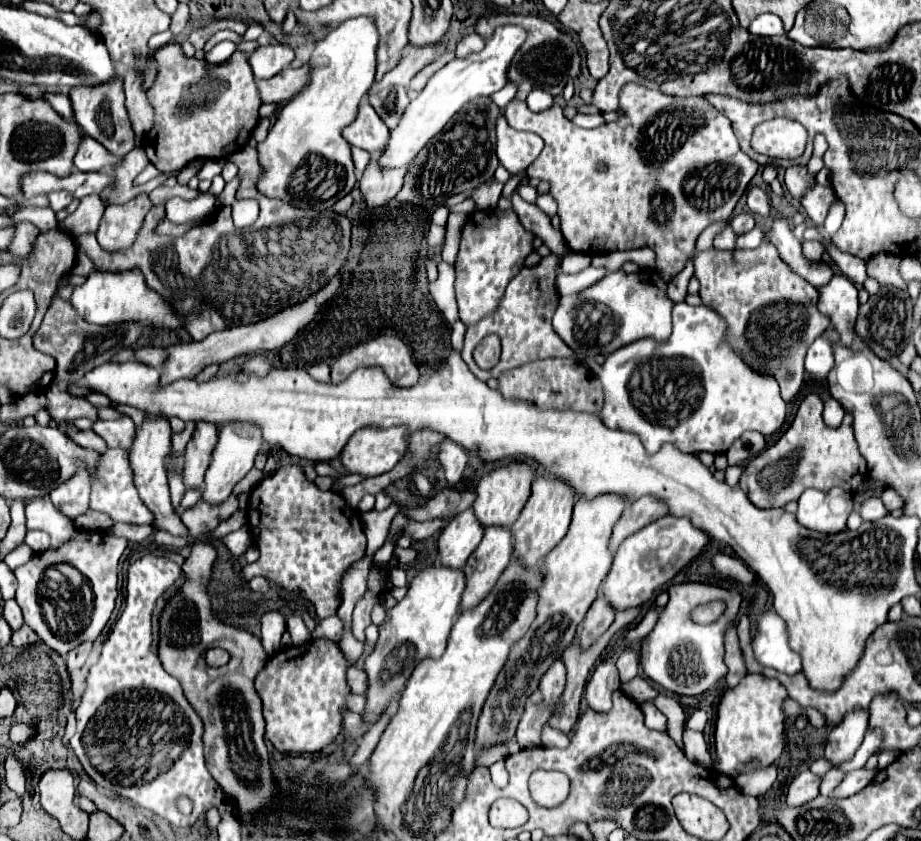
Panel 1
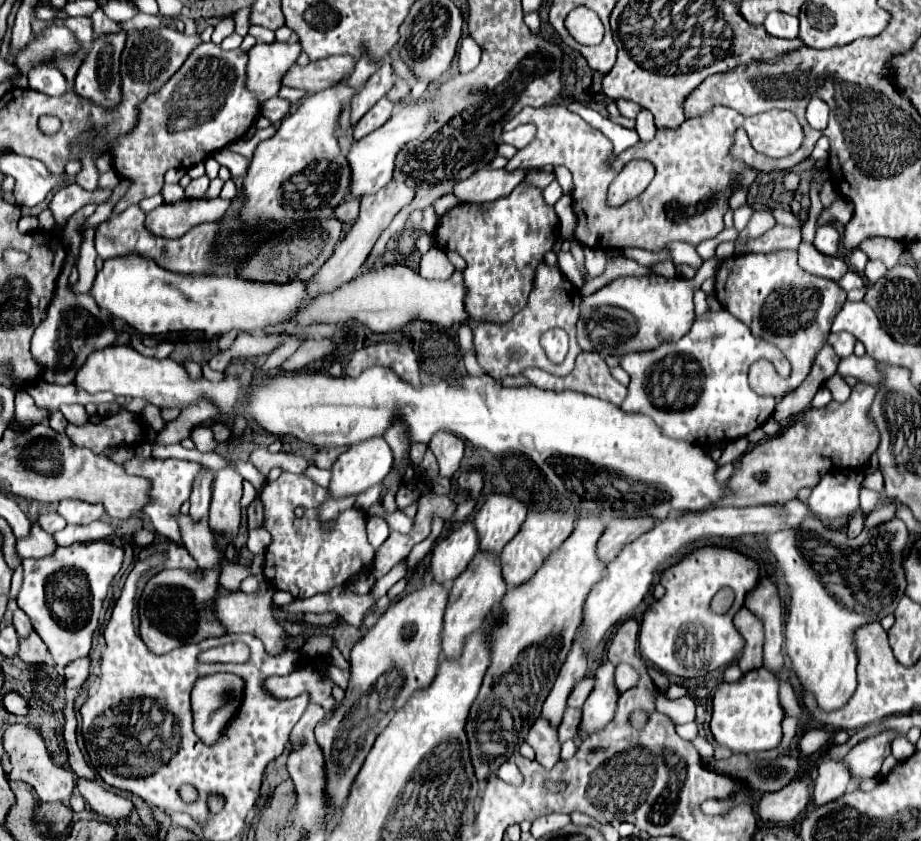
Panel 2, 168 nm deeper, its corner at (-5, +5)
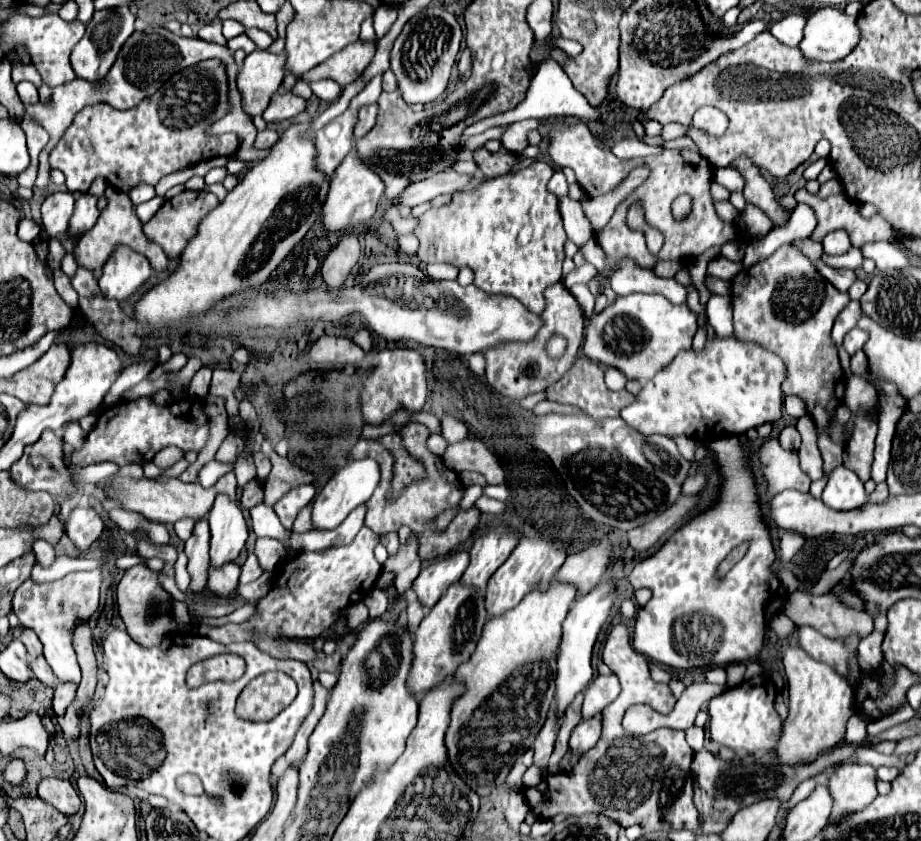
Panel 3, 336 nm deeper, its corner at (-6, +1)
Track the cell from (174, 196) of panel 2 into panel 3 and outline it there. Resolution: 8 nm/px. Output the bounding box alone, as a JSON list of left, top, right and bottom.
[128,183,156,205]

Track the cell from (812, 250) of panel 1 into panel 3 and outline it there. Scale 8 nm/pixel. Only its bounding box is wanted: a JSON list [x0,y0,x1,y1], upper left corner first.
[824,229,852,255]

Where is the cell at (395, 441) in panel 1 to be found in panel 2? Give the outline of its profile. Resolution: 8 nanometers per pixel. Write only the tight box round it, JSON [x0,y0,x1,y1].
[329,437,393,497]

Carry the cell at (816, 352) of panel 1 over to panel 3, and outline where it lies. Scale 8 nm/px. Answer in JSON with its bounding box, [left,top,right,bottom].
[844,327,868,355]

